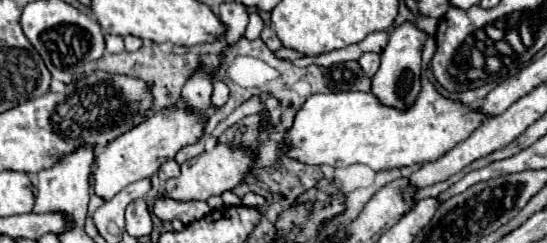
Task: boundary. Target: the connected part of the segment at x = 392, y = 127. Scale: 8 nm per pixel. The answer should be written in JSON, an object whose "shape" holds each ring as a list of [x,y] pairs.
{"shape":[[[422,76],[422,90],[420,98],[408,108],[408,110],[392,110],[386,106],[380,106],[376,98],[368,92],[330,92],[330,94],[314,94],[310,96],[302,108],[294,116],[292,128],[286,132],[286,140],[280,146],[280,152],[286,154],[292,160],[298,160],[302,164],[312,166],[332,166],[332,168],[346,168],[352,164],[366,164],[372,170],[388,170],[398,166],[412,166],[422,162],[432,162],[440,158],[444,152],[448,152],[456,142],[468,138],[476,126],[484,122],[484,116],[480,112],[468,112],[462,104],[442,98],[436,88]]]}

